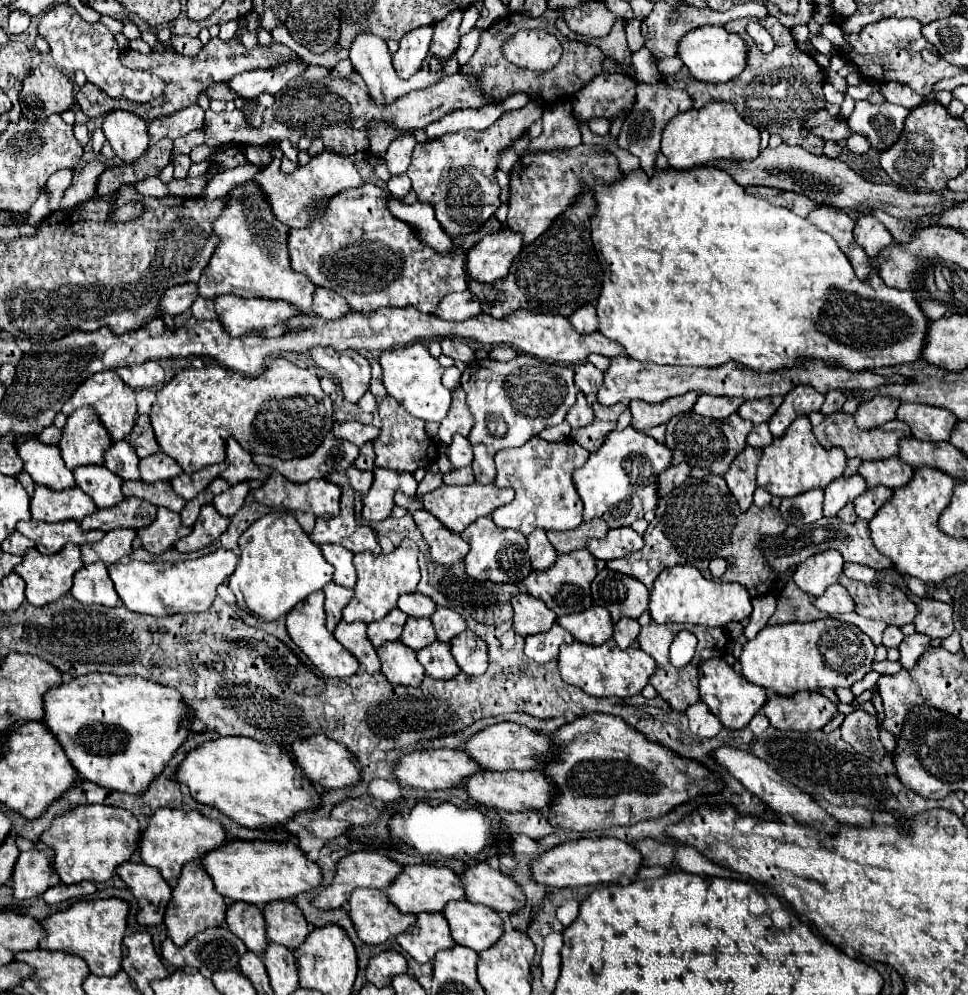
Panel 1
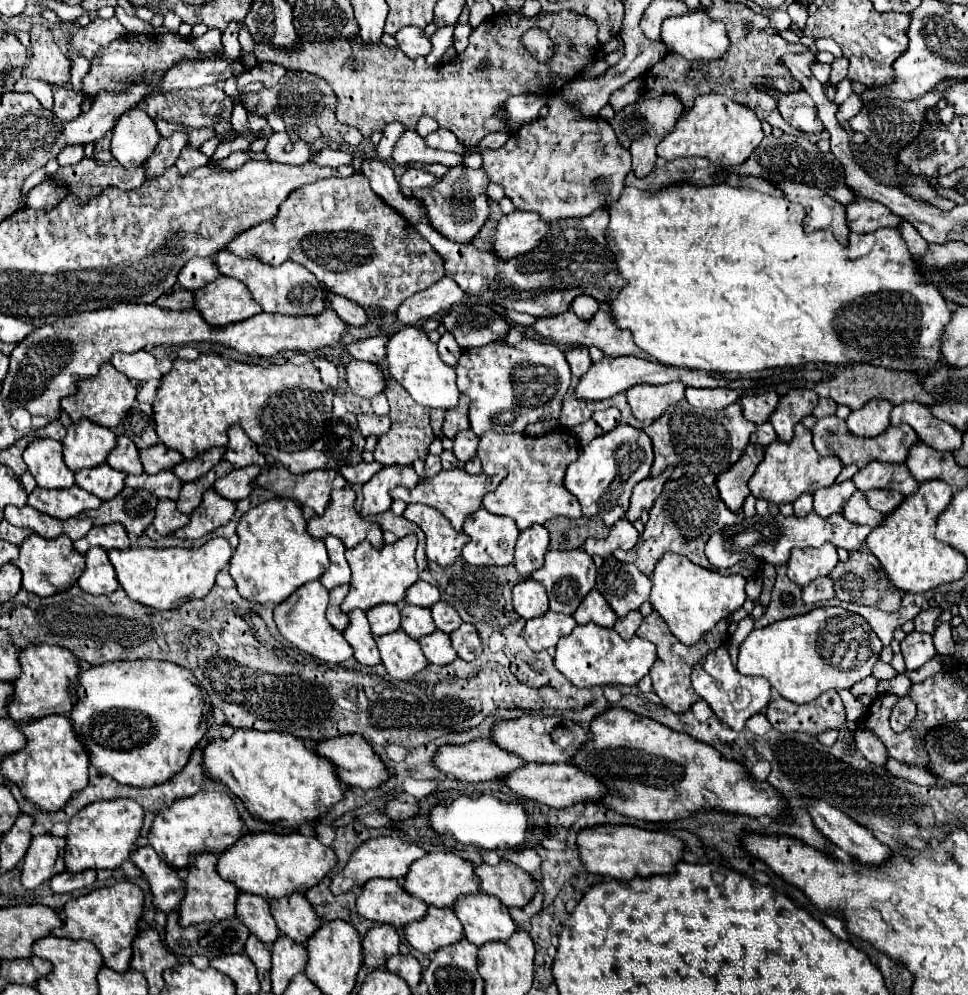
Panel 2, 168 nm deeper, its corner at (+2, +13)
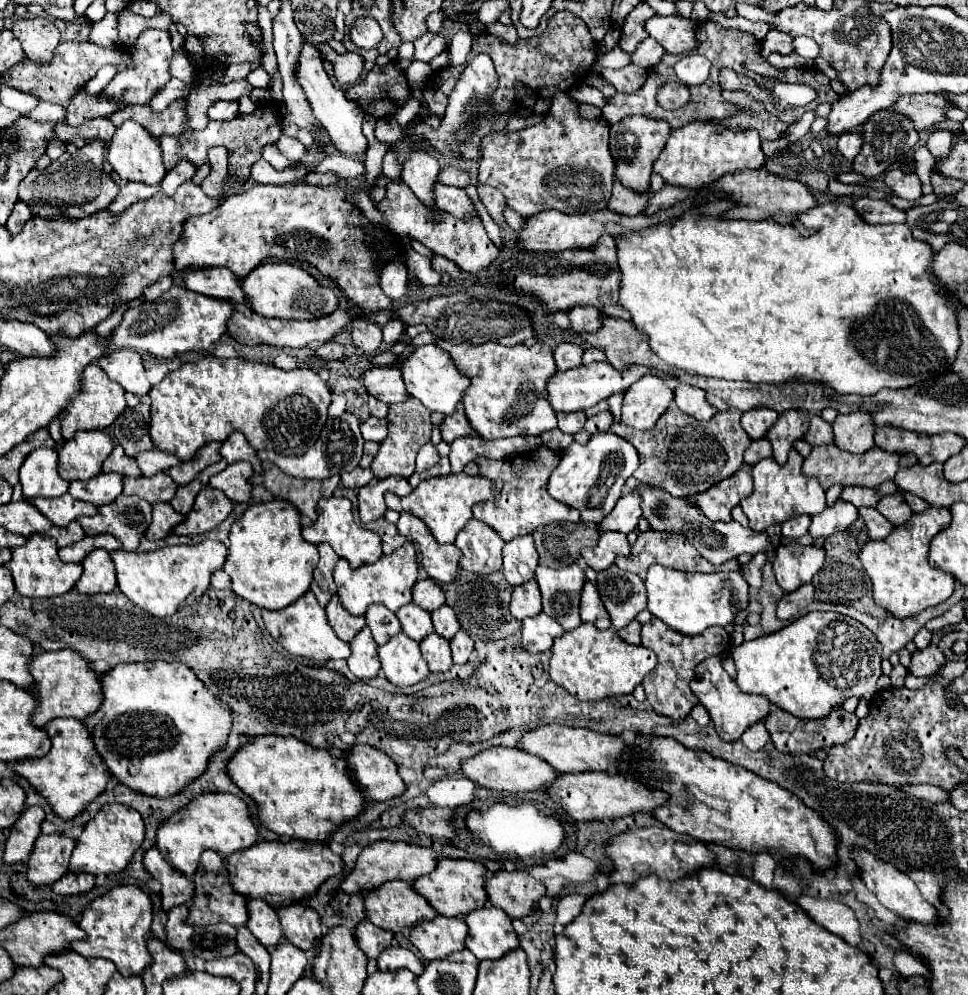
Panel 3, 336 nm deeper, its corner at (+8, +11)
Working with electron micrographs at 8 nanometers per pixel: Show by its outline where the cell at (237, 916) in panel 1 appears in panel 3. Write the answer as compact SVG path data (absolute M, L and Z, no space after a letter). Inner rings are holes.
M249 900L249 922L247 928L253 932L253 936L267 948L275 948L279 940L283 938L281 922L277 916L277 910L273 910L267 902L263 900Z

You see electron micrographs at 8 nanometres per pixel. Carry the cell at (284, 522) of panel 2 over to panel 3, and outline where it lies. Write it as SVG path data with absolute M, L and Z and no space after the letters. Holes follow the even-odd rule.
M271 500L265 504L251 504L249 510L235 520L235 524L231 526L229 532L229 556L227 562L223 566L223 570L231 576L233 580L233 592L259 606L259 608L267 608L267 610L279 610L285 608L289 604L293 604L297 598L301 598L307 590L309 584L313 580L313 570L319 562L319 552L315 544L309 544L301 538L301 522L299 522L299 510L287 502L287 500Z

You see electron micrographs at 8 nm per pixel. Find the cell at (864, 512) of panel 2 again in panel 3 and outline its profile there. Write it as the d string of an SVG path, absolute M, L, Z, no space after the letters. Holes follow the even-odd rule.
M859 508L859 516L865 520L865 528L867 528L867 536L871 540L883 540L891 534L891 530L895 528L879 510L875 508Z

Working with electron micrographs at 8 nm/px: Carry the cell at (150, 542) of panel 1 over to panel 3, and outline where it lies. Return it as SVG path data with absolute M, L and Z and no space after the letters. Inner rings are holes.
M157 502L157 504L153 504L153 522L149 524L149 528L145 532L145 538L149 538L149 540L165 538L173 530L173 526L181 524L183 520L185 520L185 516L175 512L173 506L169 506L167 502Z

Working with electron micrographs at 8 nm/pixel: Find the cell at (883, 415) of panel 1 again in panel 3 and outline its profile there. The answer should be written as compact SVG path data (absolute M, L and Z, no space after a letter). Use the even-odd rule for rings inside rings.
M851 412L851 414L839 414L833 422L833 442L839 446L839 450L851 452L851 454L863 454L873 448L873 432L875 426L871 422L871 416L867 412Z

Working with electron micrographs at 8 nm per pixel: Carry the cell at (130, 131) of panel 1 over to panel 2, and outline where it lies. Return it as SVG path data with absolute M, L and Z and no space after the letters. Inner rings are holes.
M135 106L117 118L111 138L111 152L121 166L133 168L147 162L159 138L161 134L157 132L155 122Z

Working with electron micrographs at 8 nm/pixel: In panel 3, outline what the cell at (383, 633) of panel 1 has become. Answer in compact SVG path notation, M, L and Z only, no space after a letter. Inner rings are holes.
M379 604L369 606L369 610L365 612L365 620L367 620L367 626L371 628L373 638L379 646L387 644L389 638L393 638L401 632L401 622L385 606L379 606Z

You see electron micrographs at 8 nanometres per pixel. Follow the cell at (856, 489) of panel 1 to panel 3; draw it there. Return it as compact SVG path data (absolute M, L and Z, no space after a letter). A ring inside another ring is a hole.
M837 500L835 506L827 506L821 514L815 514L815 518L811 516L809 534L815 540L829 538L835 532L847 530L855 520L857 520L857 508L843 500Z

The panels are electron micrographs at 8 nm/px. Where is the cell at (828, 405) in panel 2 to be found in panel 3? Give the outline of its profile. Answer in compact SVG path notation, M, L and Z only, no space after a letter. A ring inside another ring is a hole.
M813 416L813 418L811 418L809 432L805 434L805 442L809 442L811 446L825 446L825 444L831 444L831 442L833 442L831 424L825 422L821 416Z

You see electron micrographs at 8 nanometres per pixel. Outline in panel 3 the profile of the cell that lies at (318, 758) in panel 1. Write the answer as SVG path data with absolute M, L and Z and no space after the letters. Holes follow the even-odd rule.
M367 744L355 746L349 752L349 766L367 800L385 802L405 792L405 782L397 772L397 764L377 748Z

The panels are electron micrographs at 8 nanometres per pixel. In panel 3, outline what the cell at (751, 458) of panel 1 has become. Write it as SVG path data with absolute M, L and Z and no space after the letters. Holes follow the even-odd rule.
M743 464L743 468L719 482L717 486L711 486L711 490L701 492L695 496L697 506L703 510L703 514L711 520L731 520L731 510L749 494L753 492L753 480L751 480L751 466Z

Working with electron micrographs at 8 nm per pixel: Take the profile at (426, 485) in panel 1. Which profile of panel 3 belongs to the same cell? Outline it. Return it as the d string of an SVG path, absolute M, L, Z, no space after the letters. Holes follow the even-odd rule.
M427 442L427 444L419 450L419 454L417 454L417 472L423 472L423 470L435 466L437 462L439 462L437 450L435 450L435 446L433 446L431 442Z

